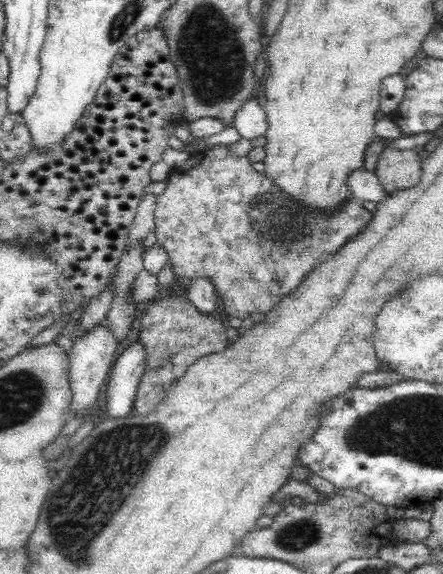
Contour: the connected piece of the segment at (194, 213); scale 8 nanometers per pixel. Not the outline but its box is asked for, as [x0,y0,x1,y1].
[153,146,373,320]

